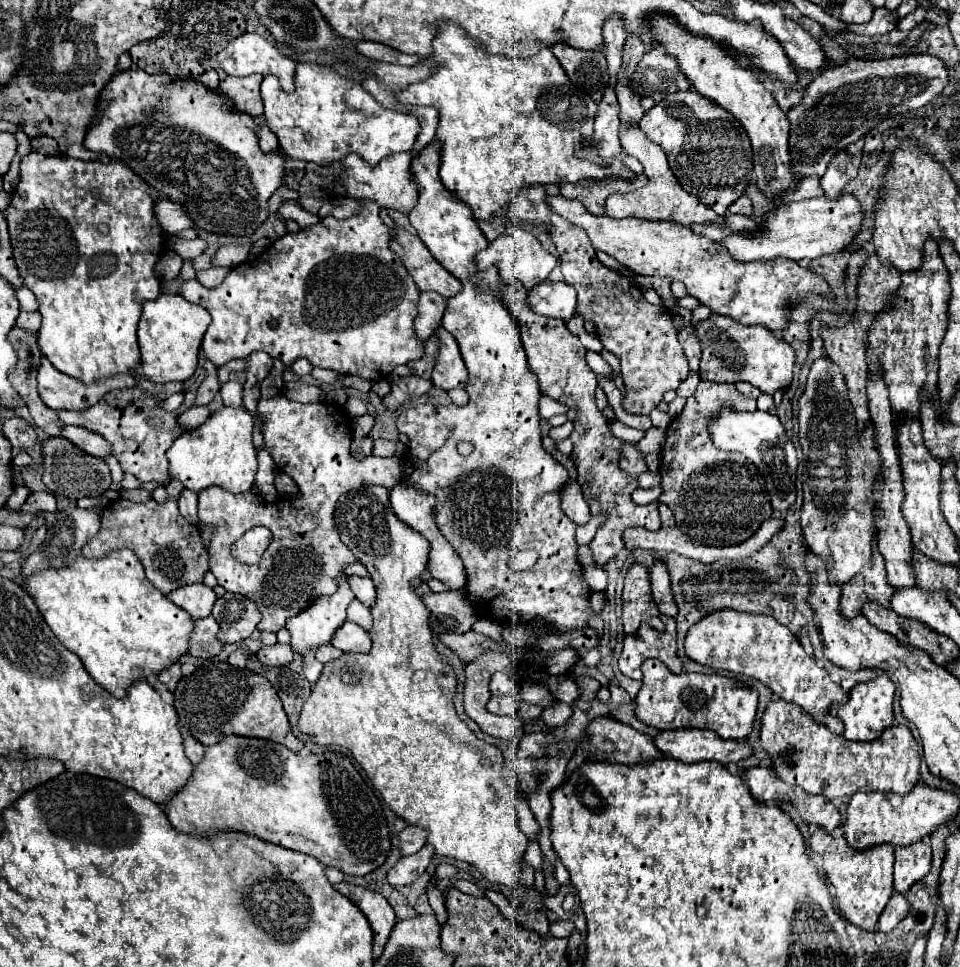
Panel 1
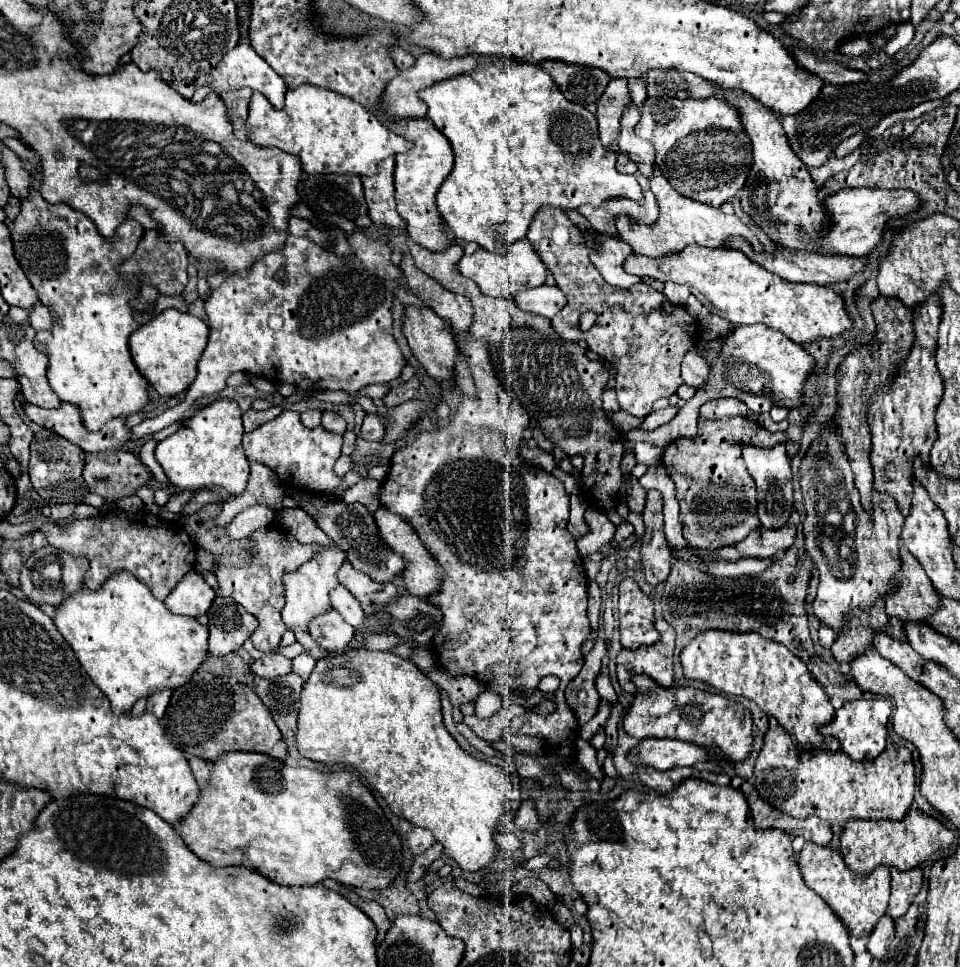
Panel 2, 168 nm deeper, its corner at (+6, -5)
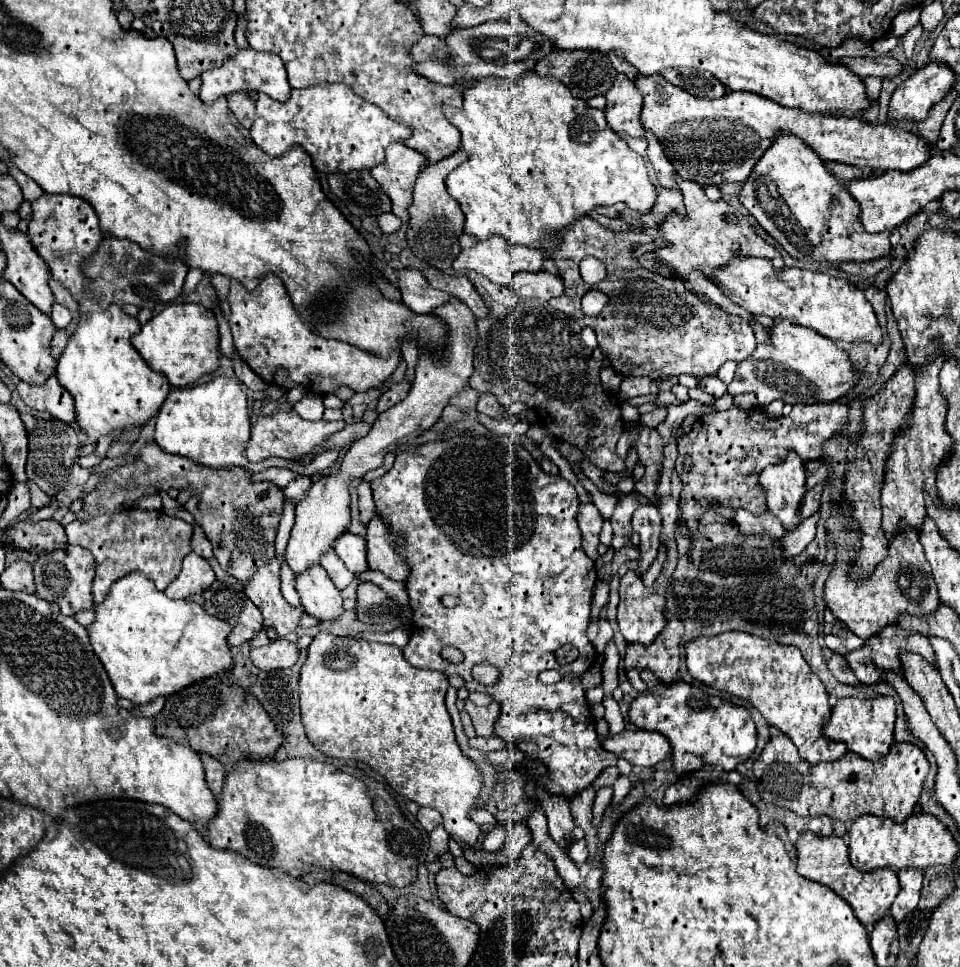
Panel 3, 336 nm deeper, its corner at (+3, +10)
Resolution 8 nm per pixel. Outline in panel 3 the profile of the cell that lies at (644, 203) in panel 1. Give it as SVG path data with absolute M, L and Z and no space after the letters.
M676 178L676 180L680 186L680 192L684 196L684 206L686 206L688 216L680 218L680 216L672 214L664 220L664 224L660 226L660 234L672 244L668 248L658 248L656 256L662 258L676 274L680 274L684 284L690 284L690 288L692 288L692 292L696 292L696 296L706 298L708 304L716 304L720 310L724 310L728 314L742 316L752 326L758 342L768 344L768 340L770 340L768 330L760 322L754 320L754 314L750 314L748 310L740 308L730 298L726 298L726 294L702 272L702 268L704 266L724 268L734 256L760 256L760 258L770 258L774 262L774 272L782 272L784 260L782 260L780 252L776 248L772 248L770 244L766 244L754 232L754 228L748 224L748 220L738 210L734 210L730 204L726 204L724 200L716 200L716 202L708 200L708 196L704 194L704 188L696 182L688 182L682 178Z

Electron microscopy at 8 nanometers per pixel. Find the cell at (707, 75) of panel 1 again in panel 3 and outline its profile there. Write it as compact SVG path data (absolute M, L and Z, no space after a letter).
M778 136L774 140L772 148L764 152L764 156L758 160L752 174L744 182L740 190L740 202L756 218L756 222L766 230L766 234L770 234L792 258L802 262L830 262L830 264L870 262L870 260L888 256L892 250L892 244L888 240L890 232L870 234L864 230L860 222L858 202L850 196L850 192L842 186L842 182L836 180L824 168L824 162L812 152L812 148L804 146L804 142L796 140L796 136Z

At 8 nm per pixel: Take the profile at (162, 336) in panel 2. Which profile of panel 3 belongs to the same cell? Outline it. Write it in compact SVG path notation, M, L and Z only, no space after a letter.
M168 304L160 314L148 320L142 330L132 336L132 346L148 362L148 366L168 378L176 388L194 384L198 378L220 366L220 332L212 310L200 304Z

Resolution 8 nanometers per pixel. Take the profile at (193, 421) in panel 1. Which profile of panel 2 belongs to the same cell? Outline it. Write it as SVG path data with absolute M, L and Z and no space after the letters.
M148 439L147 442L143 445L140 451L140 457L142 463L149 467L150 471L154 475L155 479L159 482L160 486L163 489L168 490L169 488L169 481L159 463L156 461L154 457L154 450L157 445L158 441L155 439Z

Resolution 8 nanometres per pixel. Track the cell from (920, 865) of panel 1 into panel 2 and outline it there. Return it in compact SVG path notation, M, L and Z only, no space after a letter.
M897 867L891 869L891 899L889 899L889 915L893 919L905 915L909 909L913 897L919 893L923 885L923 869L913 867L909 871L897 871Z

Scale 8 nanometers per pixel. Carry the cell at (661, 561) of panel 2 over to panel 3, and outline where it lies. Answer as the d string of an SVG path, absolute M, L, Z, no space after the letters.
M642 428L634 442L634 450L640 456L640 462L646 468L646 474L640 482L636 482L636 490L646 496L650 502L656 502L654 490L660 482L662 474L662 438L656 432L656 428Z

